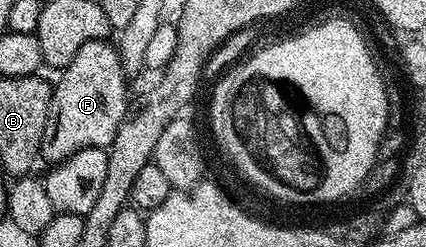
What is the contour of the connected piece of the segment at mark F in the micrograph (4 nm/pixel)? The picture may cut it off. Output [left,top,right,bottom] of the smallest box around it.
[40,41,130,164]

